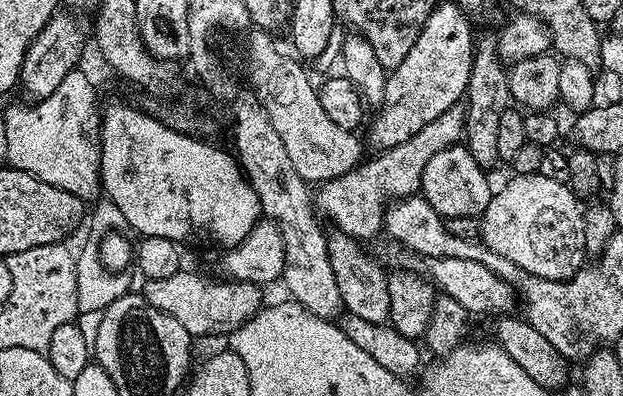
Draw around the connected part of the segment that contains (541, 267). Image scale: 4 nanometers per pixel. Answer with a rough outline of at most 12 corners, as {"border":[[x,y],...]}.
{"border":[[516,175],[479,220],[481,242],[531,276],[585,264],[567,184]]}

